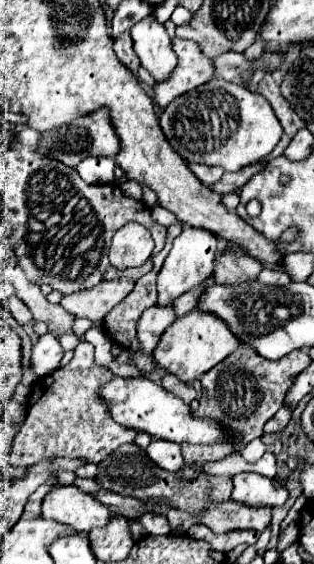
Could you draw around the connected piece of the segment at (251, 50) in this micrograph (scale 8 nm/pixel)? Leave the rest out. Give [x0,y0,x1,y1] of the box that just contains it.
[244,33,265,59]

